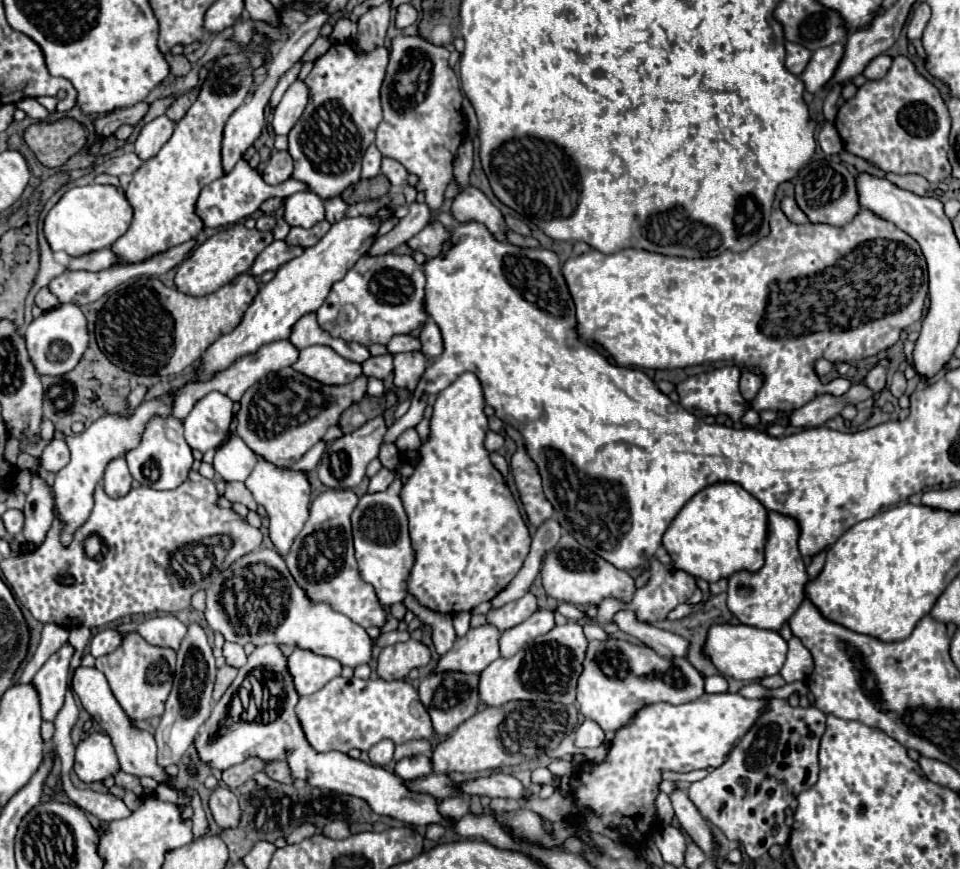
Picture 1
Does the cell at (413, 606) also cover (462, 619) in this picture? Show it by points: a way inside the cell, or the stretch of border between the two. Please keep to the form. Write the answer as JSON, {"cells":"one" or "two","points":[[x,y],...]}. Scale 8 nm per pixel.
{"cells":"two","points":[[453,616],[453,625],[455,628],[455,633],[457,634],[458,638]]}

